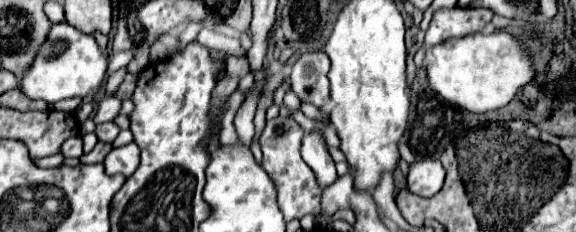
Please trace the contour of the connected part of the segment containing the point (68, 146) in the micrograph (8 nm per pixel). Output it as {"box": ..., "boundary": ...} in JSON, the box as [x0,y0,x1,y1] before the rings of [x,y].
{"box":[62,136,82,158],"boundary":[[[72,136],[64,142],[62,146],[62,154],[66,158],[80,158],[82,156],[82,138],[80,136]]]}

